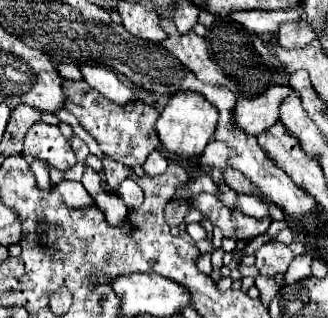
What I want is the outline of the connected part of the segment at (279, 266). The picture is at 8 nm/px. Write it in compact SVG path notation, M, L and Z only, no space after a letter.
M280 243L262 245L254 255L256 255L256 269L264 277L274 277L278 273L286 273L288 265L294 259L292 251Z

